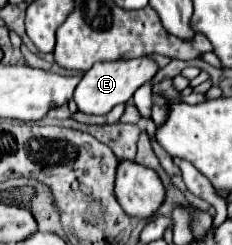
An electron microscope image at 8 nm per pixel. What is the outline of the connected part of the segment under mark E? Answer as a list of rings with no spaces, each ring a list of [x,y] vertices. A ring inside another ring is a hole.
[[[137,57],[129,61],[109,61],[109,63],[95,63],[79,81],[73,101],[77,103],[79,111],[91,113],[91,115],[107,115],[115,105],[127,103],[137,87],[141,87],[145,81],[149,81],[157,73],[157,65],[147,57]]]

